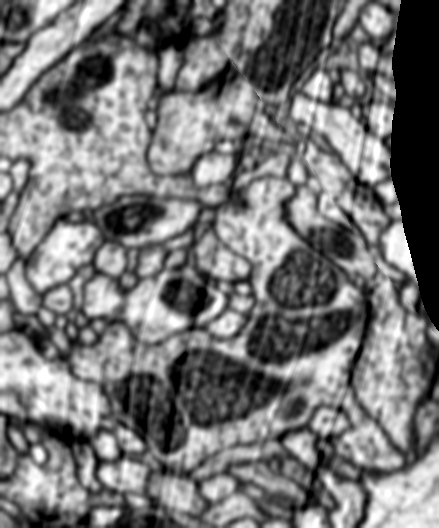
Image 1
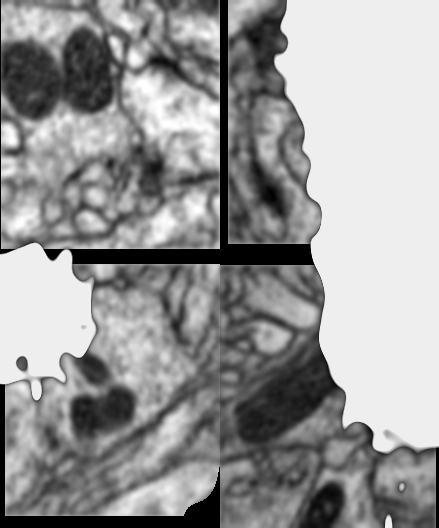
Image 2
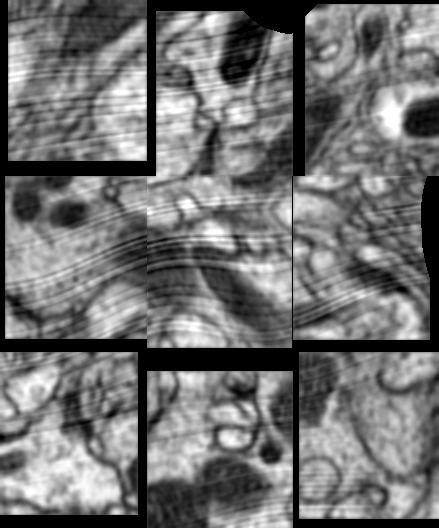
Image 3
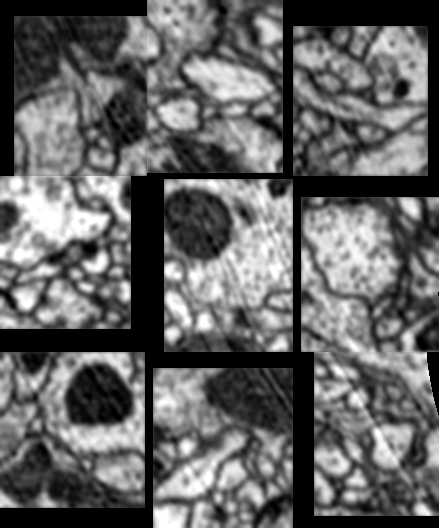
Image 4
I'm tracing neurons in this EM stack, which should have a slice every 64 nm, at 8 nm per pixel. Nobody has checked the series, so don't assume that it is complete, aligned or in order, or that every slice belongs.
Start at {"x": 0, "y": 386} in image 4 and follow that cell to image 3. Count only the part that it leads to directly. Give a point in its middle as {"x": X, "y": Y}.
{"x": 71, "y": 82}

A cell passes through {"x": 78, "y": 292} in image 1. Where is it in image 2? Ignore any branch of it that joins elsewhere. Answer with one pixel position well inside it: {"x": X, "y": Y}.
{"x": 109, "y": 210}

